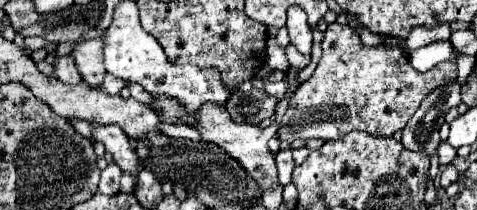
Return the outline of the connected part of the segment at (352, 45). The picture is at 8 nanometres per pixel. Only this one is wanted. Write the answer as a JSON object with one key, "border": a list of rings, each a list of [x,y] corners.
{"border":[[[329,24],[323,38],[323,56],[309,80],[305,80],[283,116],[279,140],[293,142],[295,138],[337,140],[353,130],[389,138],[403,130],[421,100],[433,88],[457,80],[457,64],[453,60],[439,62],[429,72],[417,72],[401,48],[363,46],[359,34],[343,24]]]}

